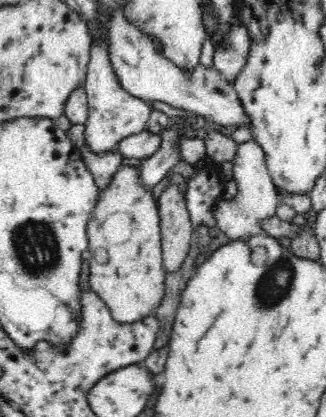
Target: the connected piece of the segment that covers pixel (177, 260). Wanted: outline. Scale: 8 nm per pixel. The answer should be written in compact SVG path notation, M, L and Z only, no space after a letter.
M176 184L166 187L158 197L158 212L160 212L161 254L165 271L180 272L195 229L186 208L186 198Z

